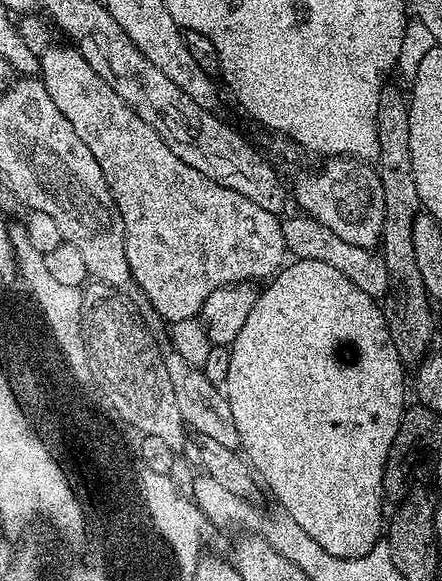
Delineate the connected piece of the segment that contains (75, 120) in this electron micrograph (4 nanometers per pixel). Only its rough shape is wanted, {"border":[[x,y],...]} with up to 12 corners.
{"border":[[68,44],[39,79],[162,322],[286,264],[278,214],[187,167]]}

